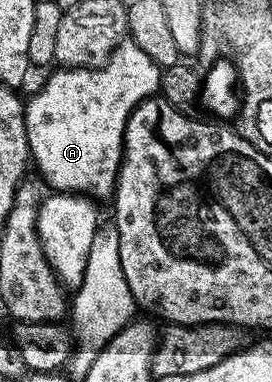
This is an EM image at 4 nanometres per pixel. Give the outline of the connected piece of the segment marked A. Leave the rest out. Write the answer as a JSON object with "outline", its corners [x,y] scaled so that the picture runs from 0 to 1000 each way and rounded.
{"outline":[[[449,105],[430,123],[408,136],[408,147],[386,160],[382,173],[357,175],[353,183],[261,183],[250,178],[210,178],[210,186],[169,209],[151,225],[151,238],[92,267],[92,332],[99,335],[99,366],[107,369],[107,401],[114,406],[118,432],[151,442],[147,463],[195,484],[191,495],[210,503],[279,503],[290,510],[316,510],[342,524],[364,518],[397,521],[419,505],[430,484],[430,455],[445,445],[445,403],[460,395],[460,338],[467,335],[467,314],[482,304],[482,293],[533,259],[566,254],[592,233],[596,175],[570,168],[570,157],[555,157],[555,147],[540,147],[540,136],[526,136],[526,126],[511,126],[511,115],[496,115],[482,105]]]}

